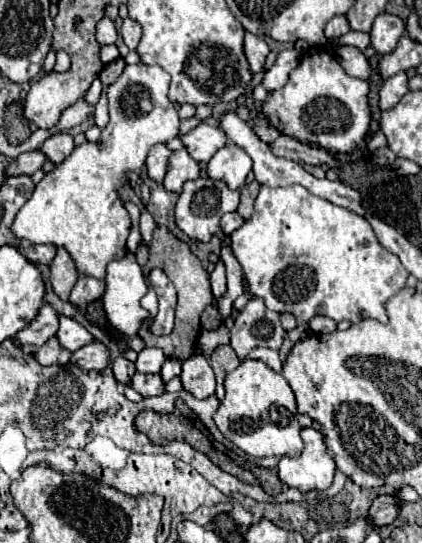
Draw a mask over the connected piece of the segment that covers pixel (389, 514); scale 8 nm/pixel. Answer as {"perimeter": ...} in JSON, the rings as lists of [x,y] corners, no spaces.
{"perimeter":[[[391,493],[391,495],[379,495],[371,509],[369,509],[369,515],[373,517],[373,525],[375,527],[381,527],[381,525],[389,525],[395,521],[395,517],[399,515],[399,495],[397,493]]]}

